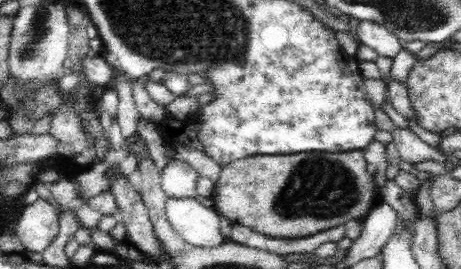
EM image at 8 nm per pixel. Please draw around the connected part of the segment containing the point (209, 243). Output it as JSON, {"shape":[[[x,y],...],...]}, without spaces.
{"shape":[[[166,198],[165,214],[173,229],[192,246],[219,247],[228,240],[226,236],[220,233],[220,219],[216,215],[216,209],[205,207],[195,198]]]}

